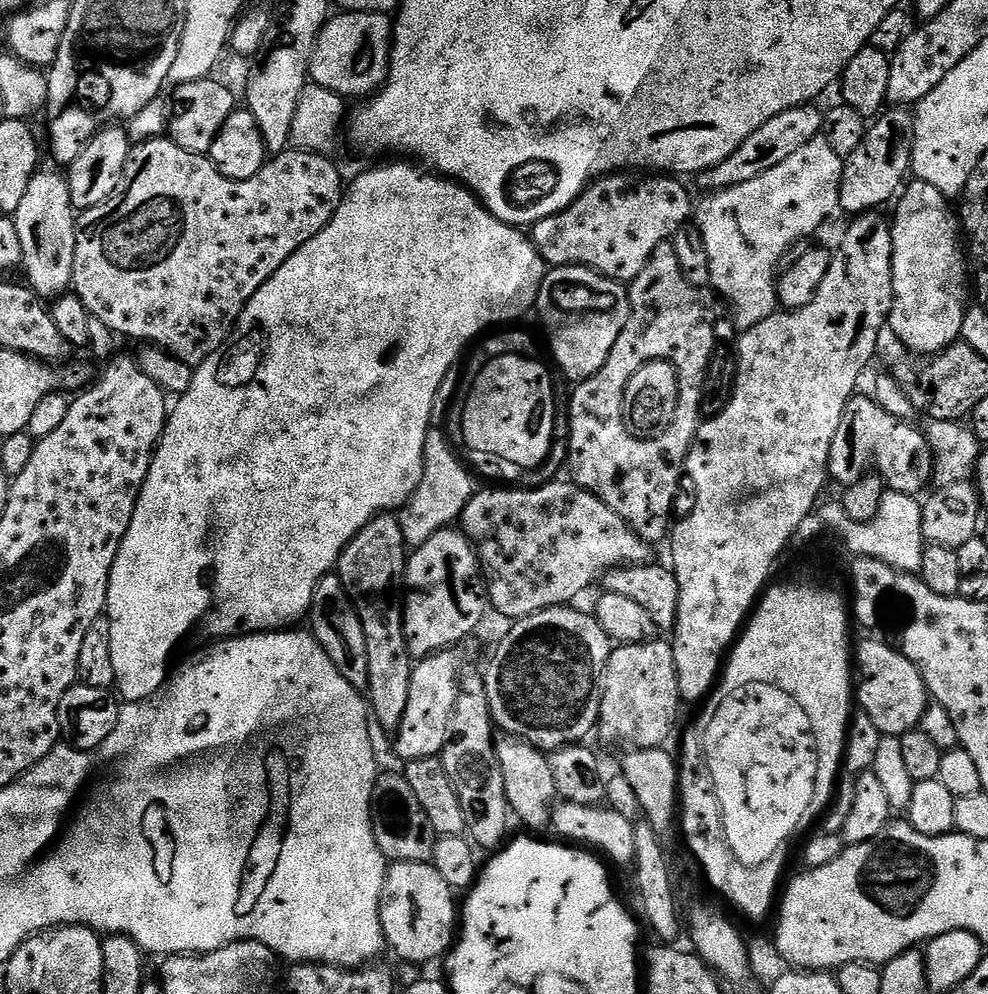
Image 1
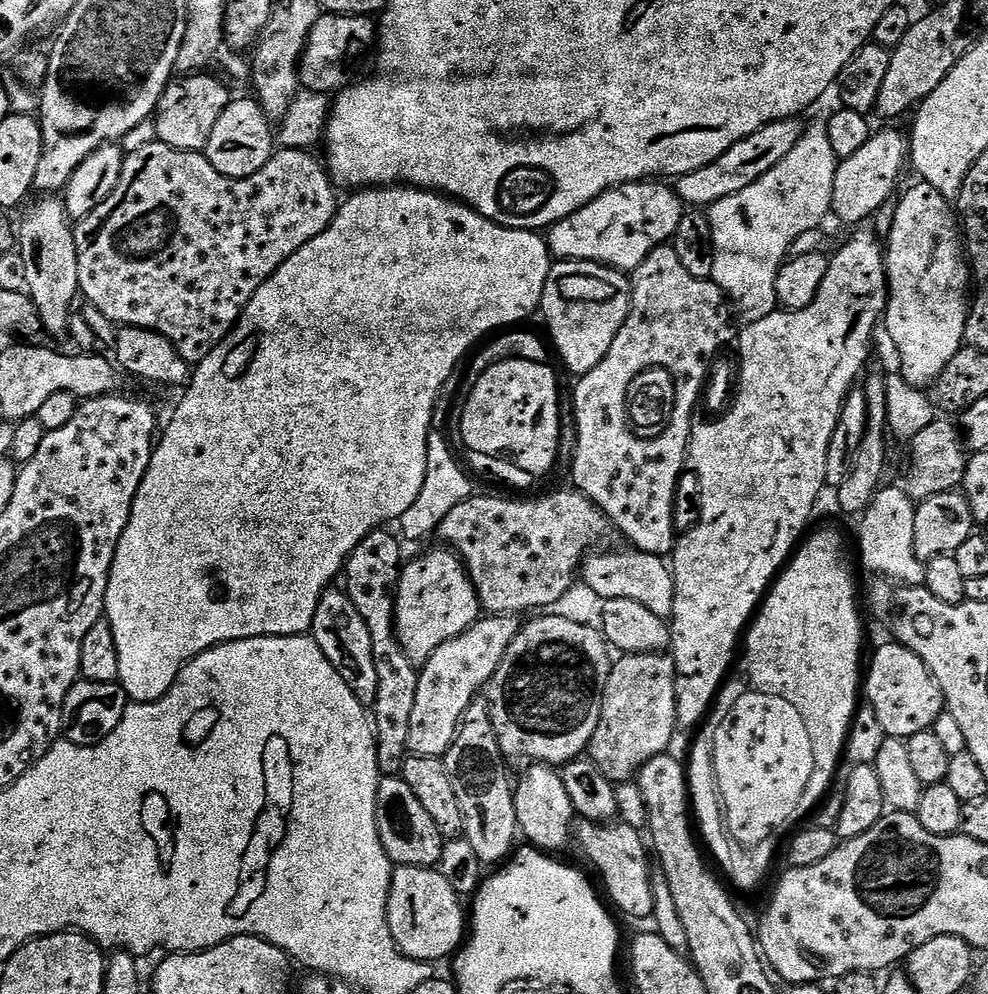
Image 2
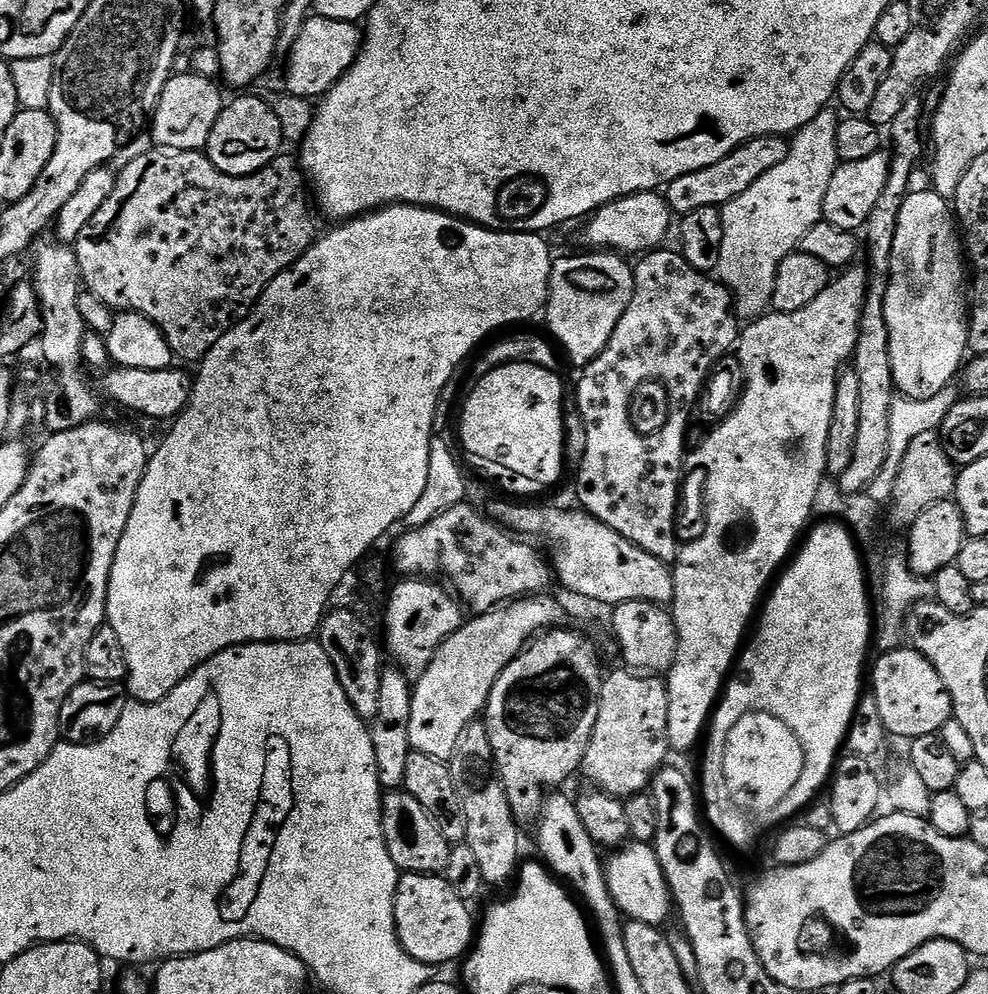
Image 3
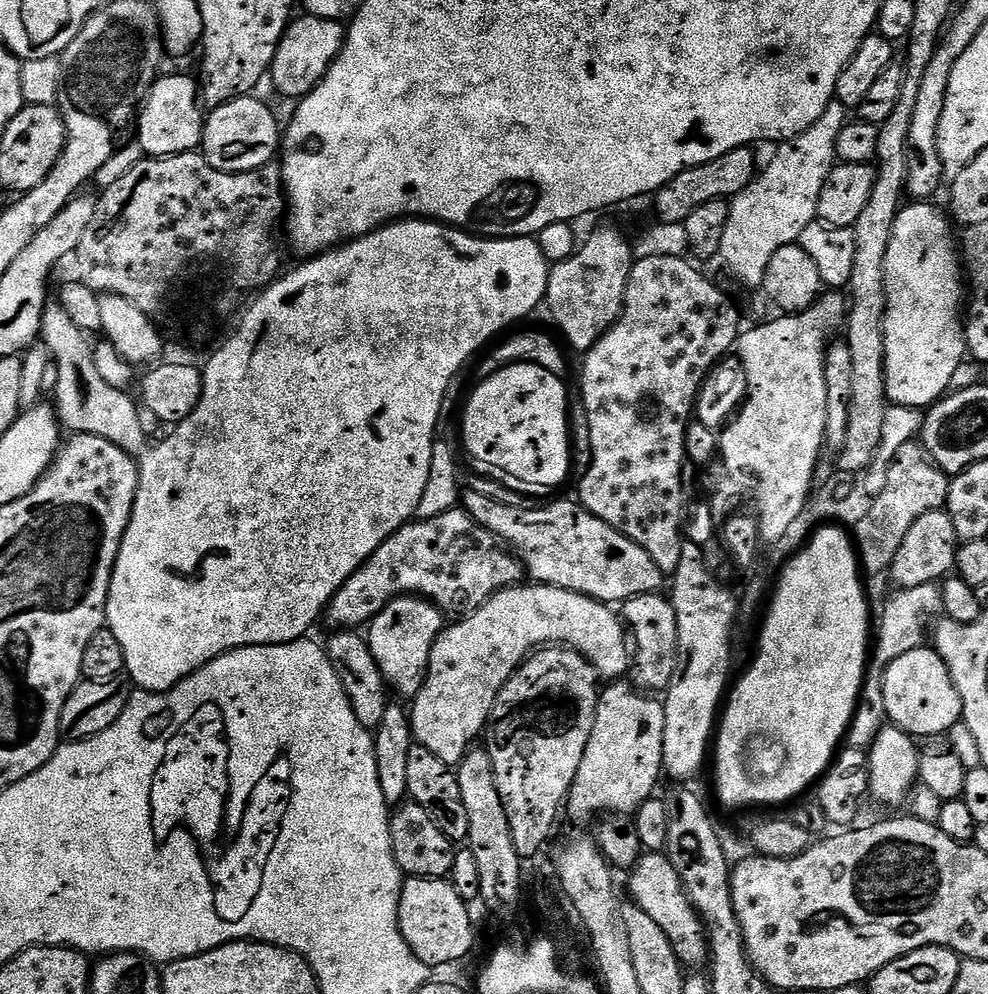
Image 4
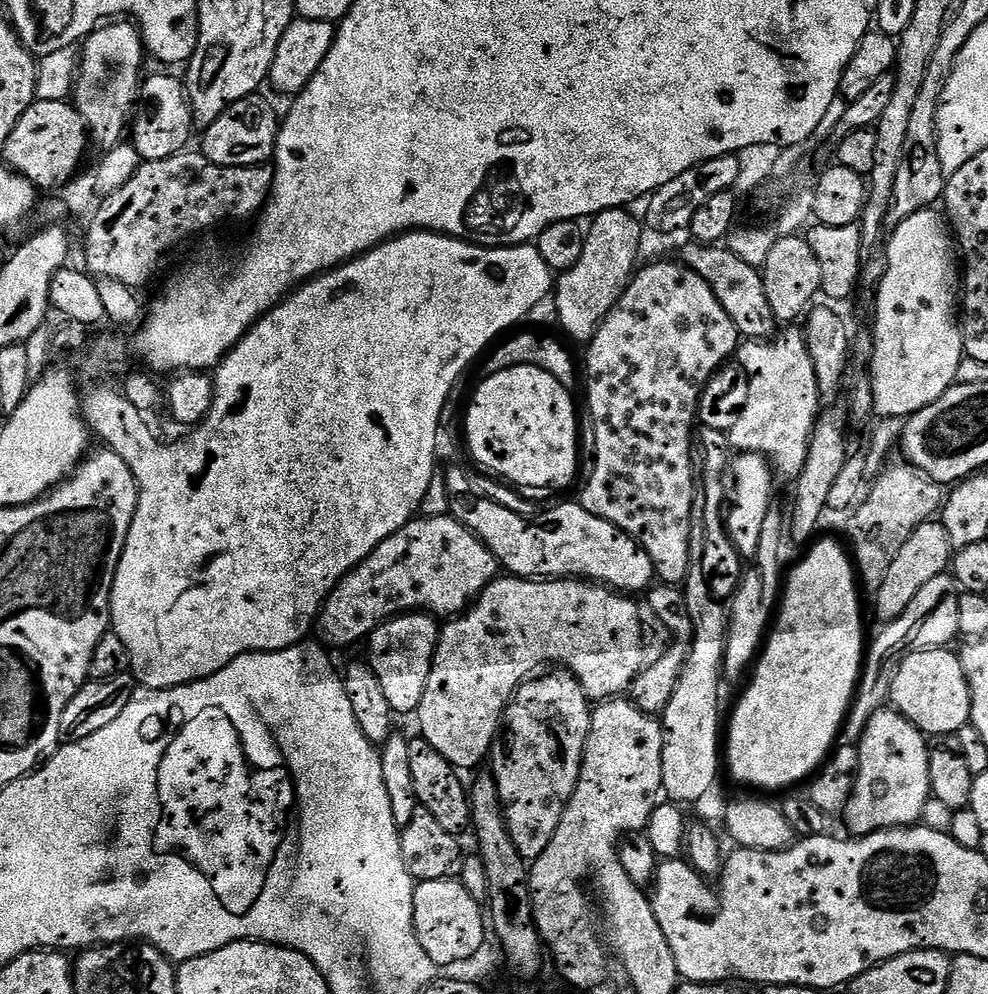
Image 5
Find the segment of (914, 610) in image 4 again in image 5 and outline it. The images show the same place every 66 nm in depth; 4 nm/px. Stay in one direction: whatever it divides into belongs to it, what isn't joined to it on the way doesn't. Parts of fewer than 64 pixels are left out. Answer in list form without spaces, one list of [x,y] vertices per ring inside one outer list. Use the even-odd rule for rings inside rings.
[[[951,575],[935,576],[930,578],[930,582],[926,582],[926,586],[922,586],[922,590],[918,590],[918,594],[914,594],[914,602],[910,602],[910,606],[906,606],[906,610],[897,620],[887,621],[883,625],[884,628],[876,636],[876,641],[871,641],[870,647],[866,652],[866,659],[862,665],[862,675],[858,681],[858,687],[854,693],[854,699],[850,705],[850,711],[842,725],[842,736],[848,742],[859,741],[860,735],[866,730],[868,719],[885,707],[886,701],[890,696],[892,687],[892,673],[899,666],[902,657],[910,652],[921,652],[924,648],[943,648],[951,645],[952,639],[960,636],[960,627],[958,626],[958,602],[962,595],[961,589],[958,587],[955,579]]]

